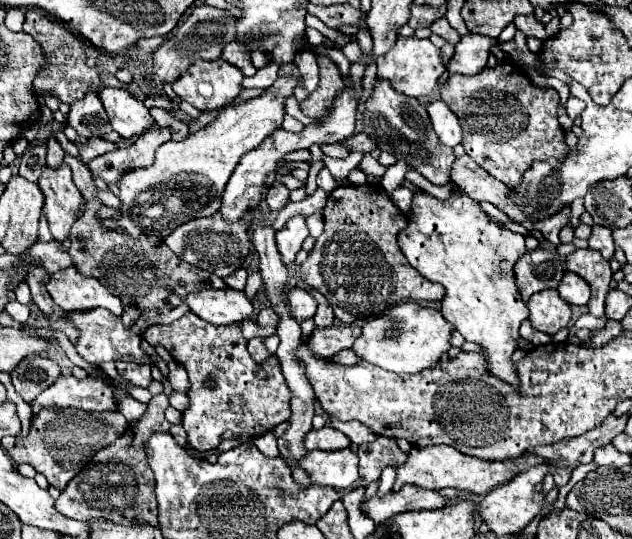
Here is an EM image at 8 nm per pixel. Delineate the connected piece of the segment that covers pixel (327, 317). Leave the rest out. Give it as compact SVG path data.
M308 289L308 291L310 291L310 293L316 297L316 301L318 301L318 311L316 311L316 315L314 315L314 325L316 325L316 327L328 327L328 325L332 325L334 313L332 313L332 307L328 305L326 297L320 295L320 291L316 291L316 289Z

